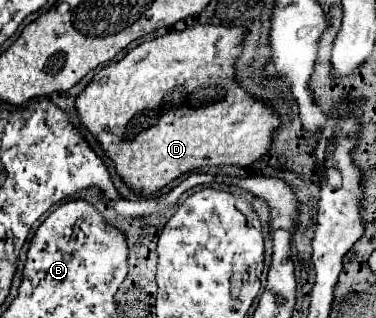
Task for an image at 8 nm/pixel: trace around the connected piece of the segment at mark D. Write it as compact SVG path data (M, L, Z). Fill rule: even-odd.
M195 25L181 33L155 37L133 47L121 61L99 69L77 97L75 111L81 125L97 139L133 193L153 195L173 179L205 165L249 167L267 153L279 119L271 107L247 95L235 81L233 63L241 53L243 33L237 27Z

